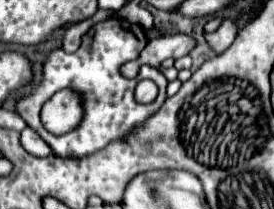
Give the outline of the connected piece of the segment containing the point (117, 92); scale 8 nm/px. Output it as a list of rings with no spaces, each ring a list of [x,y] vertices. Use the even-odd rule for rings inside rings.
[[[106,19],[106,21],[96,23],[82,37],[82,45],[76,53],[68,55],[64,49],[56,49],[48,55],[46,65],[44,65],[44,81],[32,95],[18,101],[18,113],[24,117],[28,127],[32,127],[50,145],[50,149],[58,157],[86,157],[104,149],[108,143],[116,139],[128,137],[134,129],[142,125],[142,121],[148,121],[148,117],[152,117],[152,113],[156,113],[166,99],[168,81],[158,69],[150,65],[142,65],[134,79],[126,79],[120,73],[120,67],[124,63],[138,59],[146,41],[148,41],[146,31],[140,25],[134,25],[126,19]],[[142,79],[152,79],[160,91],[156,101],[150,105],[140,105],[134,101],[134,87]],[[64,87],[86,91],[86,117],[74,131],[66,135],[52,135],[40,123],[40,109],[44,101],[48,101],[56,91]]]

